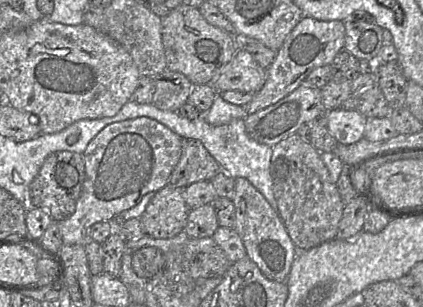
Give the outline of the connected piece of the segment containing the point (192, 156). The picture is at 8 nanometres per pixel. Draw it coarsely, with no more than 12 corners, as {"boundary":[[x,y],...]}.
{"boundary":[[183,139],[169,185],[210,181],[220,165],[197,139]]}

